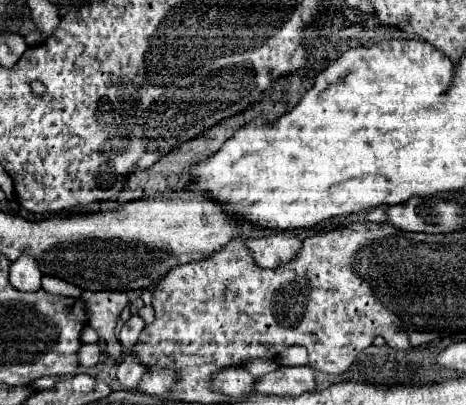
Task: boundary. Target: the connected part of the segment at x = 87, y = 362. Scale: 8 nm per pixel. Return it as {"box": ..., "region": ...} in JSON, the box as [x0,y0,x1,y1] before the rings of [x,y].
{"box":[79,344,101,366],"region":[[[83,344],[79,350],[79,364],[81,366],[95,366],[101,358],[99,344]]]}

